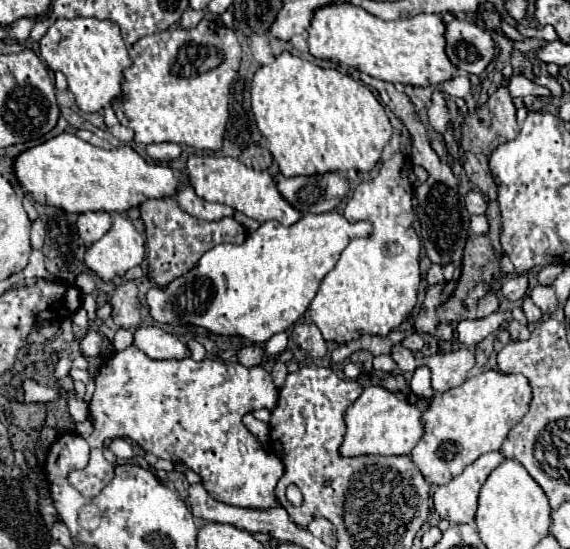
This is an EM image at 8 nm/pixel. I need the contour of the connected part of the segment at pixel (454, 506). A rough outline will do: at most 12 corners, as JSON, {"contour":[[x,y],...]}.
{"contour":[[480,455],[432,495],[452,525],[474,525],[478,491],[504,457]]}

